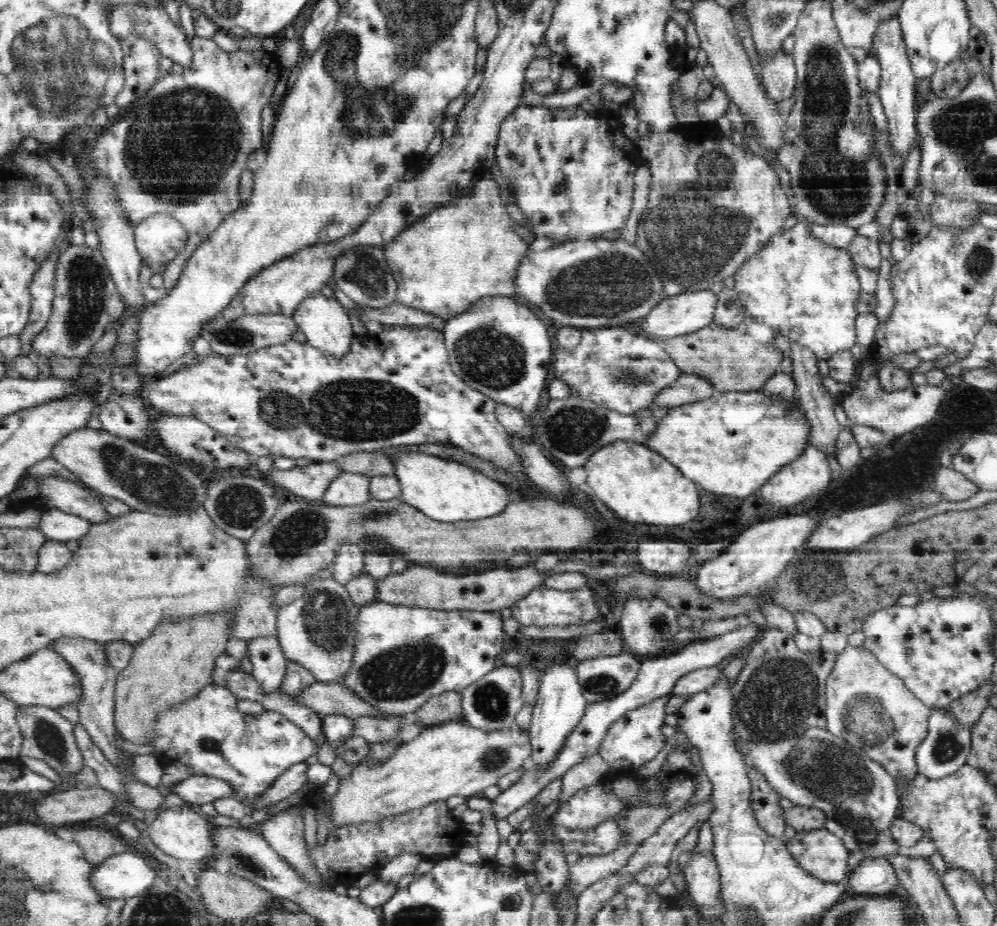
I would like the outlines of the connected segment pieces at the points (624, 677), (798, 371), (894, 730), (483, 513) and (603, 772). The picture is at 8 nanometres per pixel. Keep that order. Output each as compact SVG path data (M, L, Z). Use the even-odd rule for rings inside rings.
M625 650L618 656L606 656L580 662L576 668L584 698L598 702L624 692L640 671L641 662Z
M791 344L791 358L793 361L793 379L796 385L796 394L800 408L805 409L806 416L812 421L810 428L810 443L814 447L822 450L822 453L835 457L835 440L840 430L838 420L834 416L834 407L830 401L828 389L822 385L820 374L818 372L818 359L813 350L800 346L799 344Z
M848 645L839 654L832 673L825 684L825 712L827 729L837 737L842 737L852 746L858 746L864 754L881 764L886 772L896 780L898 777L913 777L918 774L916 766L916 748L927 735L927 720L931 709L927 707L909 688L903 680L884 667L874 654L864 647Z
M400 452L391 458L394 463L395 477L402 487L402 499L405 503L415 506L417 510L426 514L433 520L446 523L458 523L461 521L474 521L497 516L510 504L506 485L490 478L486 474L478 472L478 469L470 468L458 460L446 460L422 452Z
M592 754L592 756L584 758L582 762L571 766L568 772L561 776L560 807L568 802L578 790L582 790L586 786L602 783L609 770L610 765L606 764L606 761L599 754Z

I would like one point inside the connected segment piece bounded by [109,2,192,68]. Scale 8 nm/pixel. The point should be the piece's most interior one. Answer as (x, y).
(152, 22)

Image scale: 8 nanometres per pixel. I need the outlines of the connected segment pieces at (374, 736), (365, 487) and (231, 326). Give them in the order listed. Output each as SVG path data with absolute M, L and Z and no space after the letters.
M359 716L355 721L355 728L351 736L362 736L368 743L384 742L389 740L398 741L398 730L402 721L398 718L376 718L375 716Z
M342 471L328 485L322 502L328 507L361 505L371 499L369 488L370 477L368 475Z
M218 314L202 326L198 336L202 336L211 350L218 355L234 356L235 354L250 354L258 349L284 344L292 340L292 336L298 332L298 323L294 318L284 314L254 314L245 315L235 320L224 319L223 314Z

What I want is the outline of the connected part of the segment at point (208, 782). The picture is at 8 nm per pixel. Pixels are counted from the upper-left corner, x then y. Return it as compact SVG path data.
M206 775L191 776L189 779L181 780L171 788L171 792L195 808L234 794L229 784L222 779L210 778Z

